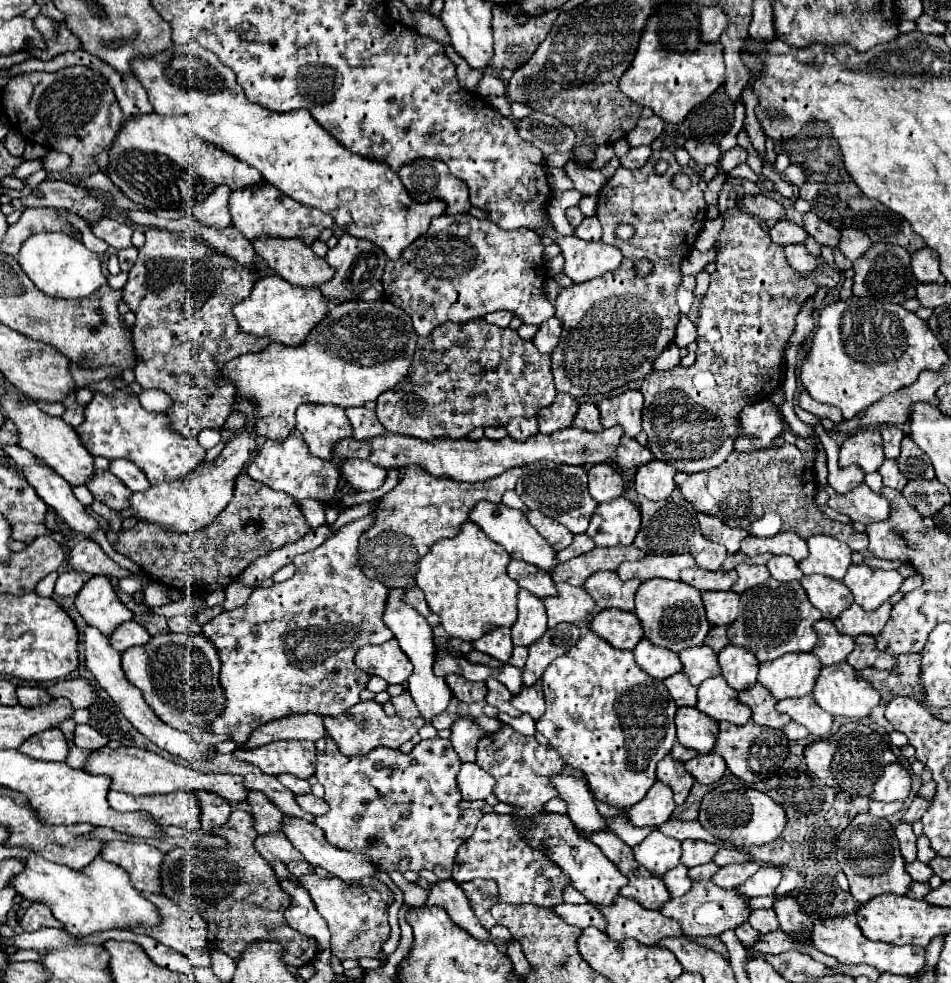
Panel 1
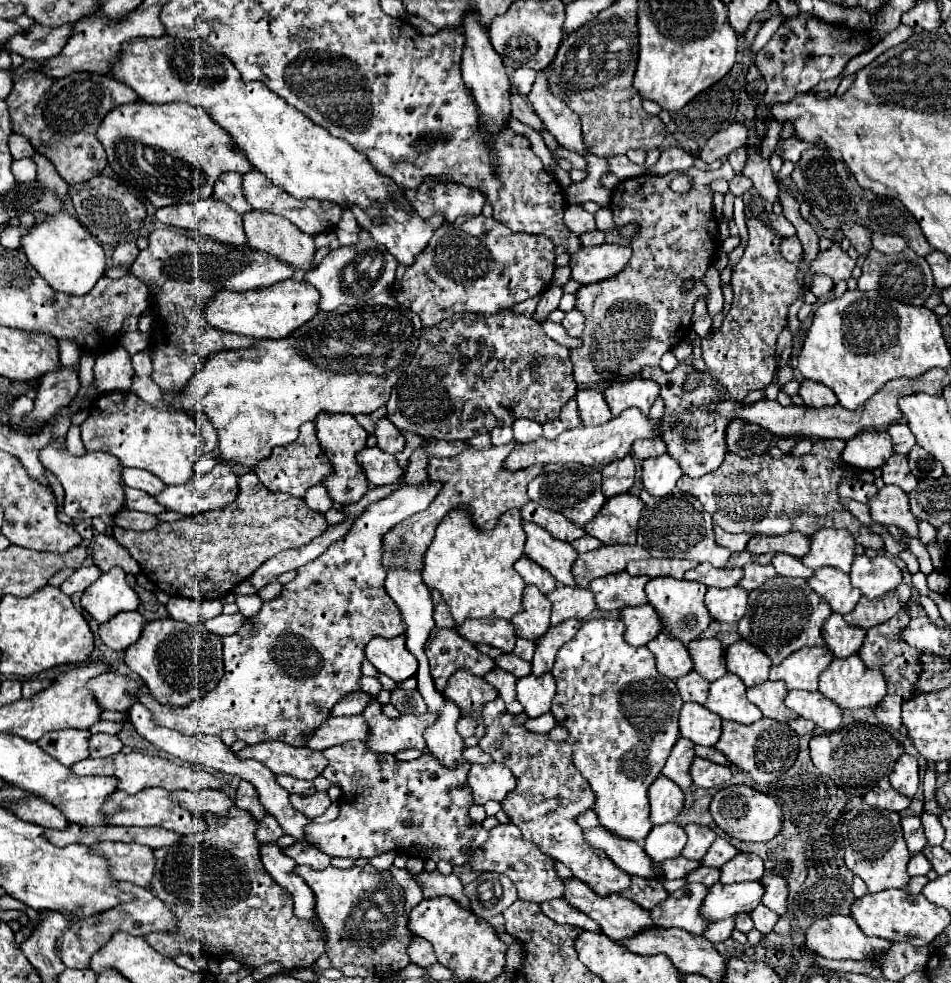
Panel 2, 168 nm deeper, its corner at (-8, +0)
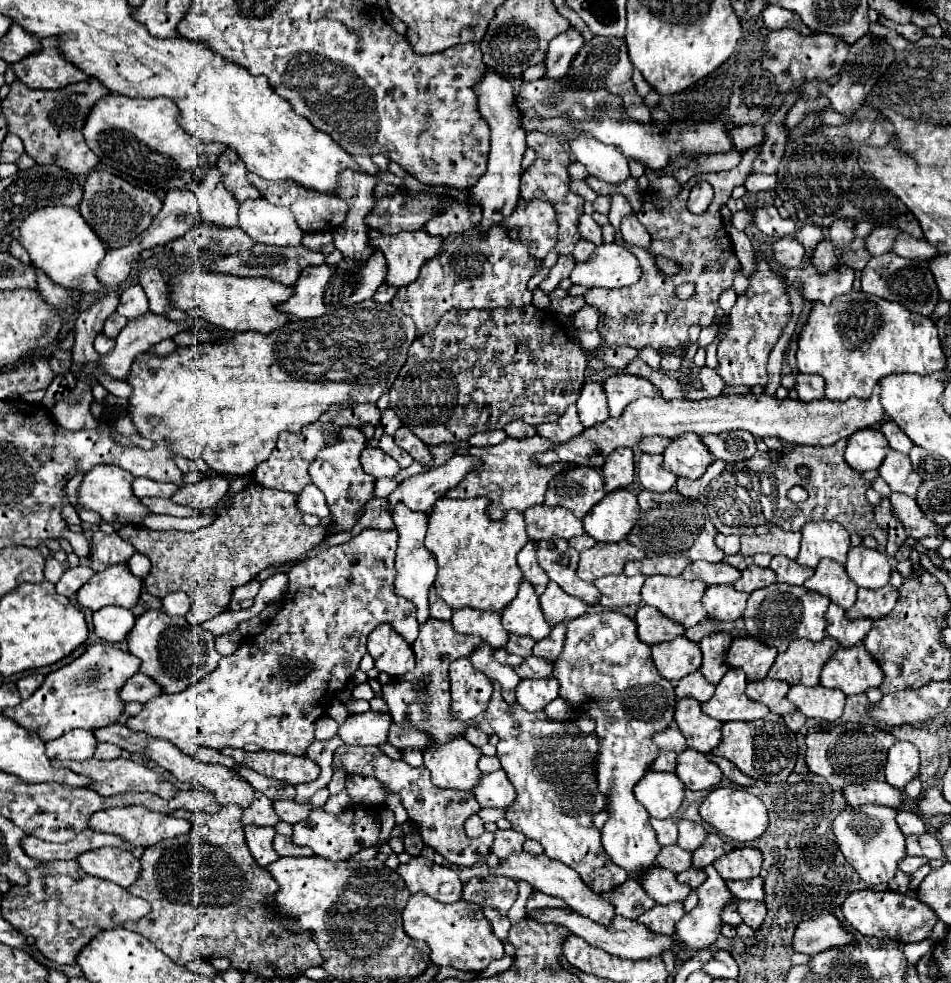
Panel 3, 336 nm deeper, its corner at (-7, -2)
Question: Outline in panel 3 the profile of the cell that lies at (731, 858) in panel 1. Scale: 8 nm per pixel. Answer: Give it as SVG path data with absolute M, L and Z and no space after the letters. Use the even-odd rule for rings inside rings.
M709 834L705 838L705 844L701 844L701 848L697 848L697 854L693 854L693 868L705 868L723 854L725 854L723 838L717 834Z

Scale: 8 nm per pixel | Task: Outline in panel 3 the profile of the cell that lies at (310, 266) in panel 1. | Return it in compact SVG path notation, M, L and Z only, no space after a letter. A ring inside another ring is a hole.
M261 198L239 204L239 226L257 244L299 246L303 240L303 232L289 208L273 206Z

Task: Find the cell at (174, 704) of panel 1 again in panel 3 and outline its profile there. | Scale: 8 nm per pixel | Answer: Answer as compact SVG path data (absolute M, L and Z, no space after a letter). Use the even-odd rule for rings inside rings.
M149 610L137 618L133 632L127 636L127 646L129 654L141 660L139 672L157 680L165 694L175 694L197 684L203 676L217 668L221 658L211 632L189 624L187 618L167 616L165 612L157 610Z

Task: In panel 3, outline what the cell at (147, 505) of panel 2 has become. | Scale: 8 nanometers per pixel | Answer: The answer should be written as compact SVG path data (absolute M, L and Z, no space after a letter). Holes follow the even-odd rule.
M141 498L141 504L147 506L149 512L153 512L153 514L169 514L169 516L197 516L197 514L201 514L199 510L177 506L167 498Z

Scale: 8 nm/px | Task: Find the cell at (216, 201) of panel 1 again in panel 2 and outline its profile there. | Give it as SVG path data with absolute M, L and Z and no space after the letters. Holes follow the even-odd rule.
M222 174L214 186L214 196L218 200L226 202L238 214L246 214L252 210L242 194L242 176L240 174Z

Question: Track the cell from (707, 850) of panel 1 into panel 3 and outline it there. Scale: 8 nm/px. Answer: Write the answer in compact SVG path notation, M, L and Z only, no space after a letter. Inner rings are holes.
M679 820L677 828L679 828L677 846L681 846L687 852L695 852L707 838L707 830L701 824L695 824L689 820Z

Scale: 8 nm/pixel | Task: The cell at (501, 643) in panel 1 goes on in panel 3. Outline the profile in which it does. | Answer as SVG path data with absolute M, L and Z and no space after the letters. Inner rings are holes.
M461 608L453 612L453 630L459 634L477 634L491 648L505 648L509 634L501 624L501 614L497 612L477 612L471 608Z

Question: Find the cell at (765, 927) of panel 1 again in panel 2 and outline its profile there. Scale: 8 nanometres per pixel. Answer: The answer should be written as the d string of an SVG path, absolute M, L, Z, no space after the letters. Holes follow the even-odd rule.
M758 904L758 906L750 912L750 918L752 918L752 922L754 922L754 928L760 930L762 934L768 934L768 932L774 928L774 924L778 922L778 914L770 912L770 910L768 910L766 906L762 906L762 904Z

